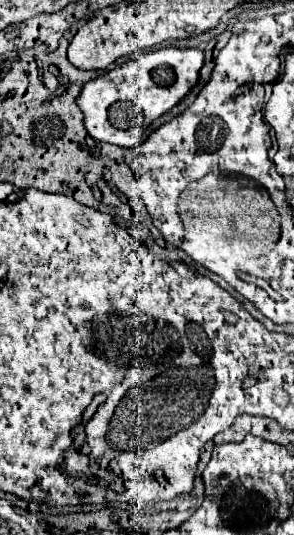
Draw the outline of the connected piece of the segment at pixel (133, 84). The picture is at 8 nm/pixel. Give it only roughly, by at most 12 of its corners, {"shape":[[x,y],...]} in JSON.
{"shape":[[160,48],[86,82],[94,140],[140,146],[198,82],[200,48]]}

